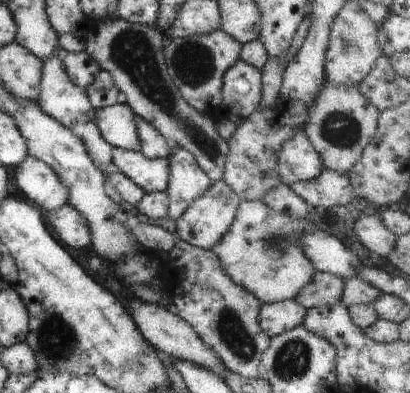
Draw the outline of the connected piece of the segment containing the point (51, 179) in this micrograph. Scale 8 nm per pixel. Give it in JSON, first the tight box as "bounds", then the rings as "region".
{"bounds":[16,155,70,212],"region":[[[28,155],[16,167],[16,185],[30,201],[48,212],[61,209],[66,203],[70,204],[70,189],[60,181],[52,167],[32,155]]]}

